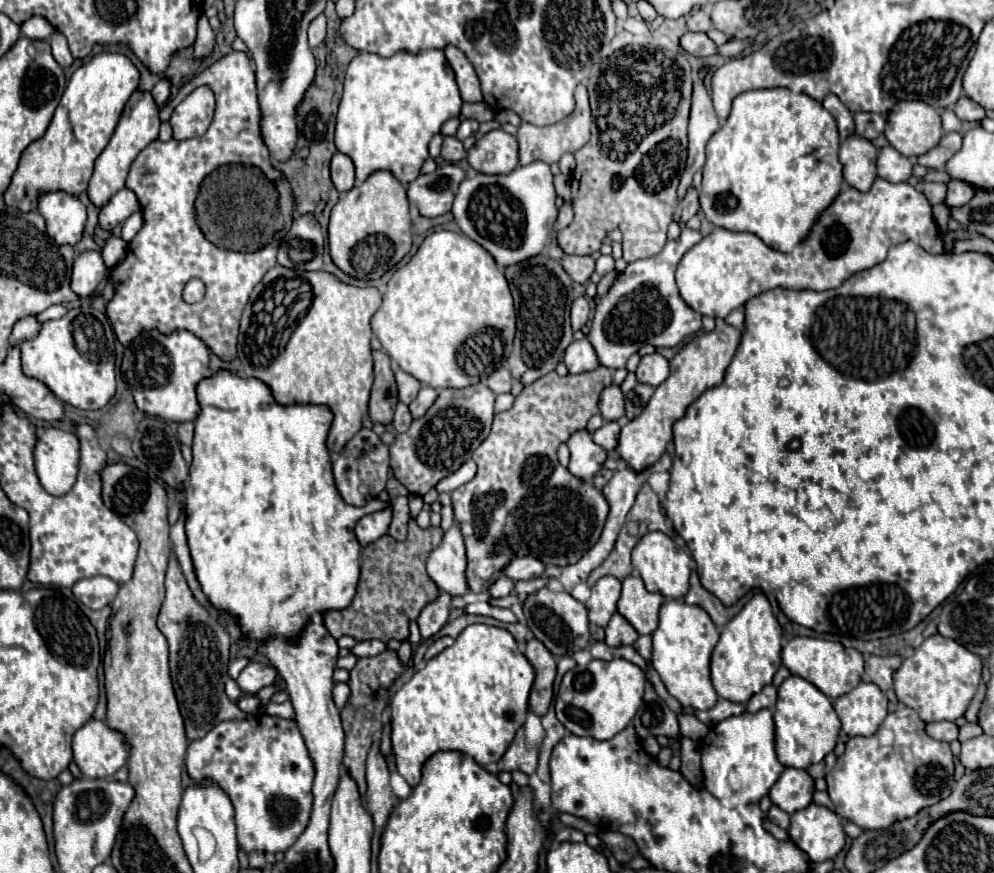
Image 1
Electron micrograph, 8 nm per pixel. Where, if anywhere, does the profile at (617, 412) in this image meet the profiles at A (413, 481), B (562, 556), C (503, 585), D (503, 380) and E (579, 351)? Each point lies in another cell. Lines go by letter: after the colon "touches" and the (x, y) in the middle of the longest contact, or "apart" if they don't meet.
A: apart
B: touches (599, 397)
C: apart
D: apart
E: apart

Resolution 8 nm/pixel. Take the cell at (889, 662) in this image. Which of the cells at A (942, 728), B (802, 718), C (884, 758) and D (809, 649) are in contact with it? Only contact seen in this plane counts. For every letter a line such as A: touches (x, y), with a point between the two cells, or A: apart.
A: apart
B: apart
C: apart
D: touches (863, 667)

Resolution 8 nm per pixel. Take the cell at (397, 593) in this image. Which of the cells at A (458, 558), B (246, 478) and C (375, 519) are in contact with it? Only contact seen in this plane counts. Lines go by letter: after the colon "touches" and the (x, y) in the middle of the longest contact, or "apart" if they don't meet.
A: touches (426, 563)
B: touches (355, 588)
C: touches (375, 540)

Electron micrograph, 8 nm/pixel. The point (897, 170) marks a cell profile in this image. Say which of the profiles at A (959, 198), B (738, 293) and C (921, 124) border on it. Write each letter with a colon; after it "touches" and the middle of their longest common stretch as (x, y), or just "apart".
A: apart
B: touches (891, 182)
C: touches (899, 152)

